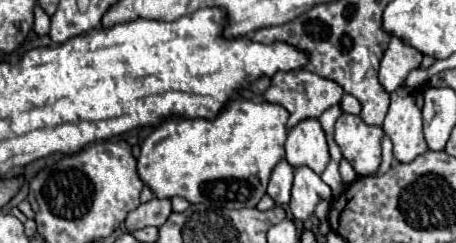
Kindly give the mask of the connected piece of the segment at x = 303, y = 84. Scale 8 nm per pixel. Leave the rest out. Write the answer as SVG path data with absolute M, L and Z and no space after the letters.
M289 70L289 72L277 72L271 78L271 86L267 88L267 92L263 96L265 96L267 102L281 104L283 108L289 110L291 116L289 116L287 128L291 130L301 120L305 120L305 118L319 118L323 114L323 110L327 110L329 106L339 104L341 96L343 96L343 90L339 90L339 84L335 84L335 82L331 82L327 78L321 78L321 76L313 74L313 72Z

